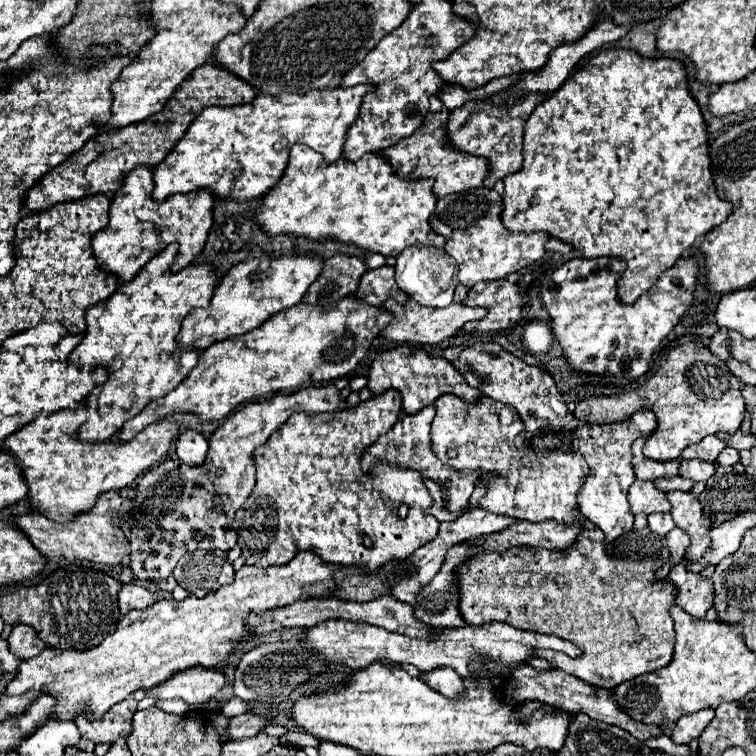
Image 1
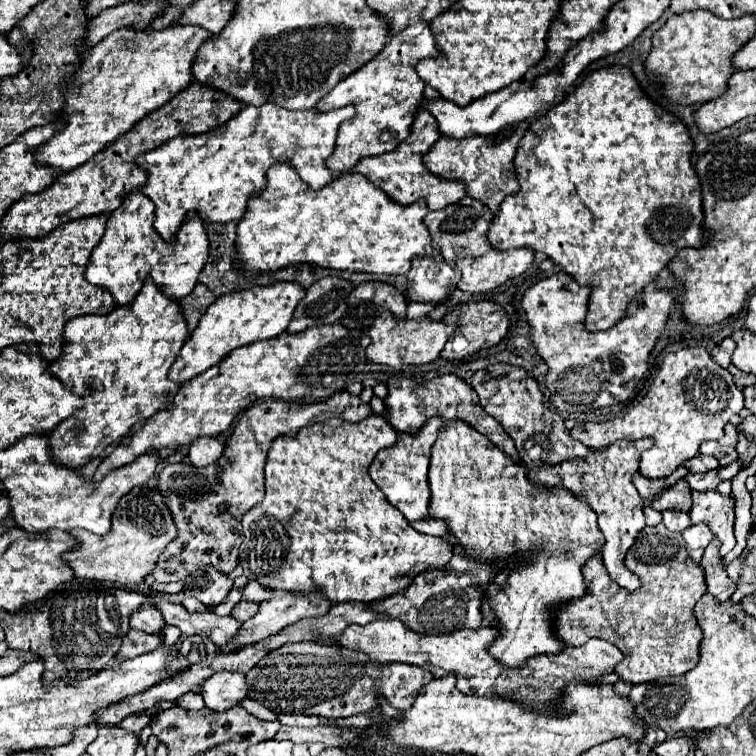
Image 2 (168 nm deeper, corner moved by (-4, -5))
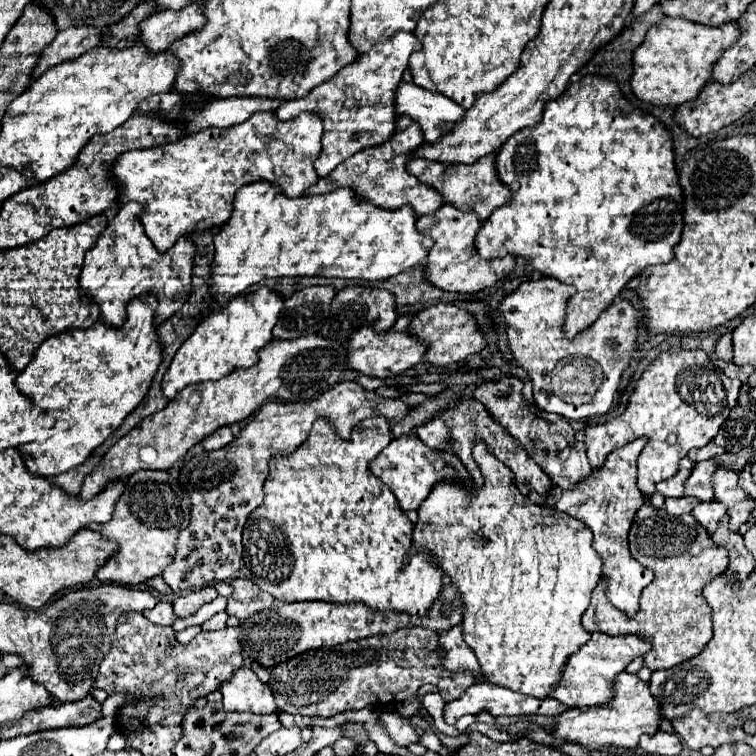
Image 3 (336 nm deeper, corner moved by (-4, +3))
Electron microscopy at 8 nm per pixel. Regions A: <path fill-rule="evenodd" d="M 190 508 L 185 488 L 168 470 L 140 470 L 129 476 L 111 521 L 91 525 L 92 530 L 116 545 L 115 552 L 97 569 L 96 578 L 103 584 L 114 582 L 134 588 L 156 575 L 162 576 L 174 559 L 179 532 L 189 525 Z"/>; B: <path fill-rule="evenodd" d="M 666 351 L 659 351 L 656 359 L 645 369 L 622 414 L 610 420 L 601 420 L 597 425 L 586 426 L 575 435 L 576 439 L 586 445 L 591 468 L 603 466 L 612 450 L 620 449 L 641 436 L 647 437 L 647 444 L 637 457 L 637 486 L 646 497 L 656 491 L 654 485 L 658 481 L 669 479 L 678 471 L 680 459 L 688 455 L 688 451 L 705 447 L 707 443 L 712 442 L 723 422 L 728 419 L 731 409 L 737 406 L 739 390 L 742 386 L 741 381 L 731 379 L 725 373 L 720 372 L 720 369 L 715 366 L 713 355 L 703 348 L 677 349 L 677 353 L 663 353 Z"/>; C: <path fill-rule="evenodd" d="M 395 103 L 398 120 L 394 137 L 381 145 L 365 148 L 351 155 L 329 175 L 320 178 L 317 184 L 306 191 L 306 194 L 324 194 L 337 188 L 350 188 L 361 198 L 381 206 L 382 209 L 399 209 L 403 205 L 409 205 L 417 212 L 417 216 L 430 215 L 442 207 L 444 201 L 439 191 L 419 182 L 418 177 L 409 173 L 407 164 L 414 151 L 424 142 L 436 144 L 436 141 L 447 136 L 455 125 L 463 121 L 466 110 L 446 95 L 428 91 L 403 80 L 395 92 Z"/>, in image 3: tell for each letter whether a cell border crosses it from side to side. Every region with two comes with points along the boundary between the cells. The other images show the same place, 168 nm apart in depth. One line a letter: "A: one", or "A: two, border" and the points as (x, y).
A: one
B: one
C: two, border (398, 115), (410, 115), (418, 123), (423, 133), (424, 141)

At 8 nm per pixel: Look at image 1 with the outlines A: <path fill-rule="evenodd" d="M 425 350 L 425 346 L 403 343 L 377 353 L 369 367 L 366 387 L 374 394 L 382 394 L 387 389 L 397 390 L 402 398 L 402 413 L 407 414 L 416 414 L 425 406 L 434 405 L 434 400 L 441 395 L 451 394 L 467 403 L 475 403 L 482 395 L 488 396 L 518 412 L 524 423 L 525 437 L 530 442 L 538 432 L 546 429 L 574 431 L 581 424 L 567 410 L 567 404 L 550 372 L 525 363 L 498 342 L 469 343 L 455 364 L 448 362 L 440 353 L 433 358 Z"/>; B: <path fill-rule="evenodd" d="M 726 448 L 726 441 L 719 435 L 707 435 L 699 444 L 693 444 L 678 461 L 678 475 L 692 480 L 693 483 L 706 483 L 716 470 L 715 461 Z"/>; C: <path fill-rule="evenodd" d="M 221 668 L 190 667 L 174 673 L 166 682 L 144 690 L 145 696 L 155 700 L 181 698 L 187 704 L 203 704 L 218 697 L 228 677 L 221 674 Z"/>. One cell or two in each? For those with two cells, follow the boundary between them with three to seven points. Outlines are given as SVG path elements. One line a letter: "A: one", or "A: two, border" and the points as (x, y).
A: two, border (455, 364), (455, 368), (464, 379), (482, 394)
B: two, border (681, 462), (686, 459), (695, 458), (714, 463)
C: one

